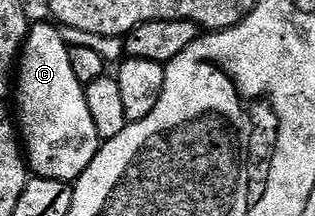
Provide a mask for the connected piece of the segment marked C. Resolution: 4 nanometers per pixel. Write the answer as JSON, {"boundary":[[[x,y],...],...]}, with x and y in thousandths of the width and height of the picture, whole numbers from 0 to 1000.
{"boundary":[[[146,106],[95,116],[54,282],[54,574],[95,792],[121,824],[235,843],[295,750],[321,653],[283,528],[270,398],[232,347],[200,153],[171,106]]]}

